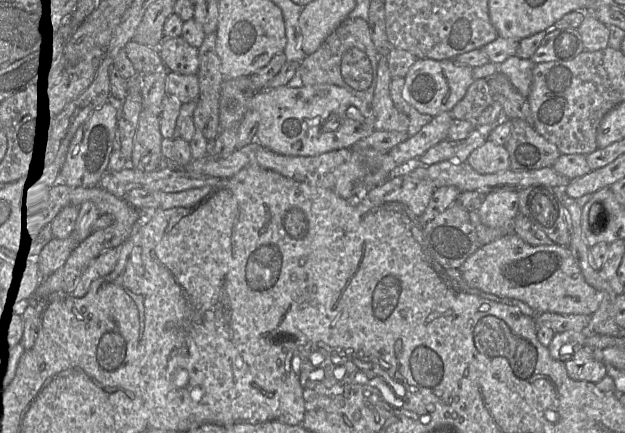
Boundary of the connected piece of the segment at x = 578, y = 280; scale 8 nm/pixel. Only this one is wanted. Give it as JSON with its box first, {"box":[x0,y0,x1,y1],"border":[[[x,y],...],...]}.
{"box":[458,233,599,316],"border":[[[511,233],[481,246],[458,269],[469,287],[498,297],[520,300],[537,314],[551,312],[562,315],[583,314],[591,316],[599,307],[597,290],[586,282],[570,249],[561,245],[532,246],[516,234]]]}

